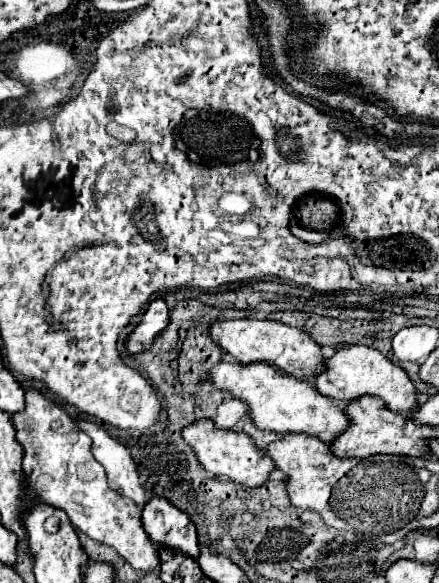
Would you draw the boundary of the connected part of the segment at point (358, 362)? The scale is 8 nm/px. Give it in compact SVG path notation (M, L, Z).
M360 345L342 347L332 359L328 359L326 371L316 375L314 385L320 393L324 393L332 399L344 401L344 403L360 399L362 395L376 395L376 397L386 399L388 409L392 409L396 413L408 415L418 407L418 393L416 393L414 383L406 375L406 371L400 365L394 365L384 353L380 353L376 349L360 347Z

